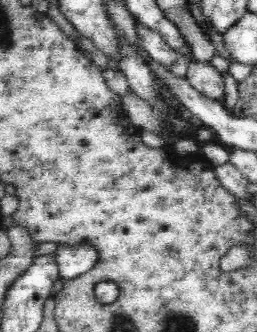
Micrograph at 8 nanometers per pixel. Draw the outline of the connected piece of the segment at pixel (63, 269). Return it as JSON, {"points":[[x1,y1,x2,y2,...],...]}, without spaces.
{"points":[[59,245,56,249,59,278,64,281,89,272,98,261,98,250,91,245]]}

